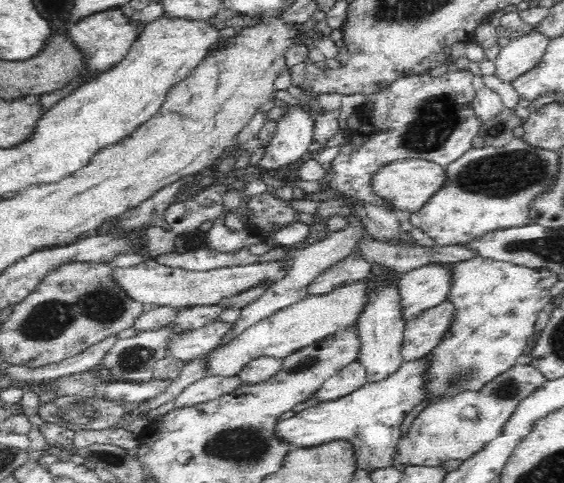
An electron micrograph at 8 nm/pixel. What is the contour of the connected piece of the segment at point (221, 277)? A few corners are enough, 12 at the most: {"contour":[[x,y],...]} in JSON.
{"contour":[[293,257],[189,271],[149,259],[116,279],[139,303],[215,305],[292,271]]}

